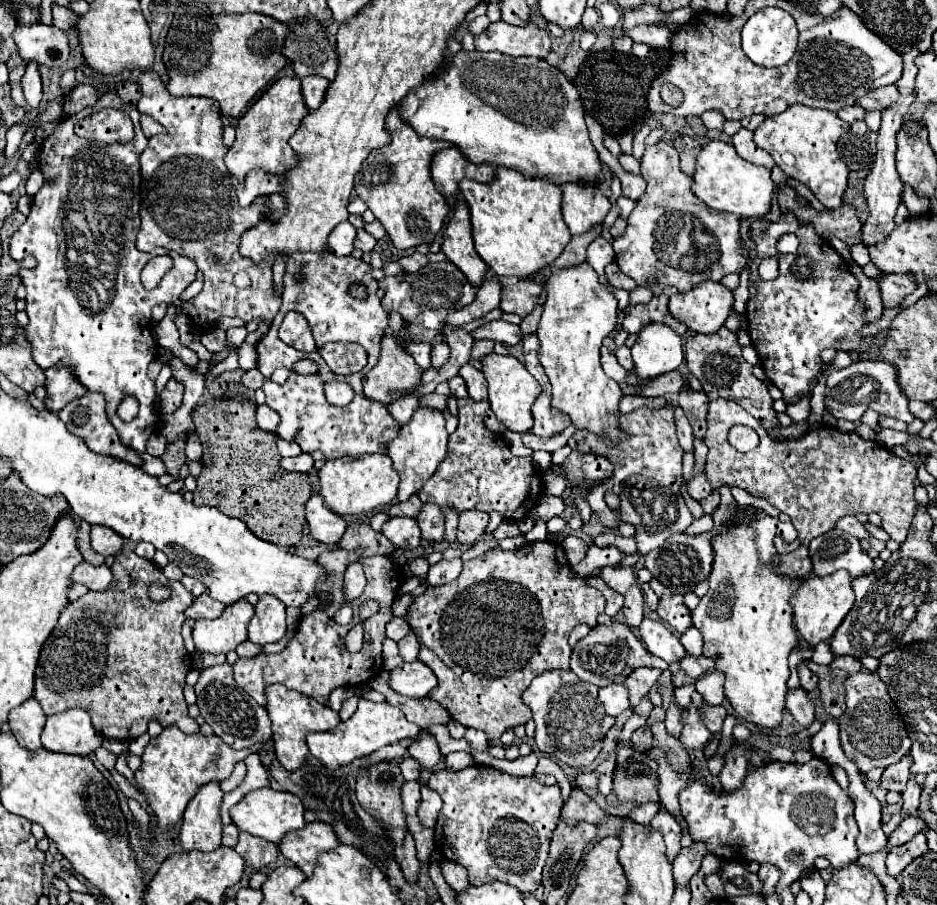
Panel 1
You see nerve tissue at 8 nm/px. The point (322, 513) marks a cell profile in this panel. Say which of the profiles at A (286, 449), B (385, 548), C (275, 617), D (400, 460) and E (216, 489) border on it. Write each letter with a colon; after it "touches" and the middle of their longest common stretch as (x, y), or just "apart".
A: apart
B: touches (342, 534)
C: apart
D: apart
E: touches (304, 511)

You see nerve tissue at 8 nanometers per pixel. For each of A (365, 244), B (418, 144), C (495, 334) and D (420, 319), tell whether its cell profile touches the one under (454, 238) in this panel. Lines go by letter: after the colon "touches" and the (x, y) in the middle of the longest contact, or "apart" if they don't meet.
A: apart
B: touches (445, 221)
C: apart
D: touches (462, 272)

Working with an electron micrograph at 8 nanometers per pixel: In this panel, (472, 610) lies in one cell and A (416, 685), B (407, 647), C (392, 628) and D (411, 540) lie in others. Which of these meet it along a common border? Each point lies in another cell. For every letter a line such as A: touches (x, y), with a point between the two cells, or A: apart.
A: touches (433, 674)
B: touches (418, 641)
C: touches (407, 623)
D: apart

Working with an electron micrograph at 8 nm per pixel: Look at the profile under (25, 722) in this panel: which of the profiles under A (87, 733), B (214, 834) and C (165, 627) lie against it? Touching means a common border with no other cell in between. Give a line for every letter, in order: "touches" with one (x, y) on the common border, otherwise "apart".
A: touches (41, 732)
B: apart
C: touches (40, 705)

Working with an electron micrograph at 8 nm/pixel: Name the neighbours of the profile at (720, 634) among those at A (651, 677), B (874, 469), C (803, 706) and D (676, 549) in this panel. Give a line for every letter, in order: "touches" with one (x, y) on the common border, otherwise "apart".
A: apart
B: touches (777, 573)
C: touches (784, 702)
D: touches (713, 557)

